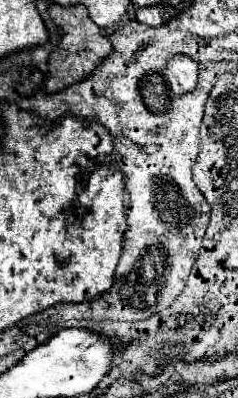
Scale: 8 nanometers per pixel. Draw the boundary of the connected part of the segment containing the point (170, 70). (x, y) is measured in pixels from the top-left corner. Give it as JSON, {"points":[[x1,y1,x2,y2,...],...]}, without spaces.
{"points":[[172,57,162,71,166,83,174,93,190,93,196,89,198,83,198,63,190,57]]}

